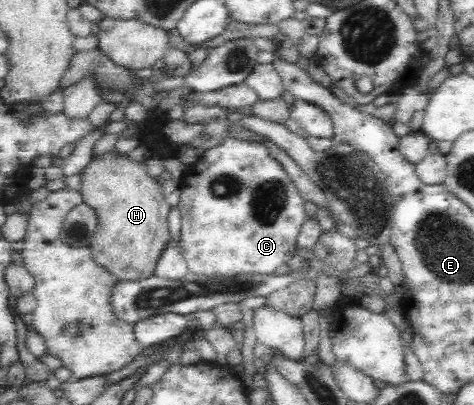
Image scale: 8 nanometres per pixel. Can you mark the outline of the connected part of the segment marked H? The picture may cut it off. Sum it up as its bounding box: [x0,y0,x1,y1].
[79,149,171,281]

